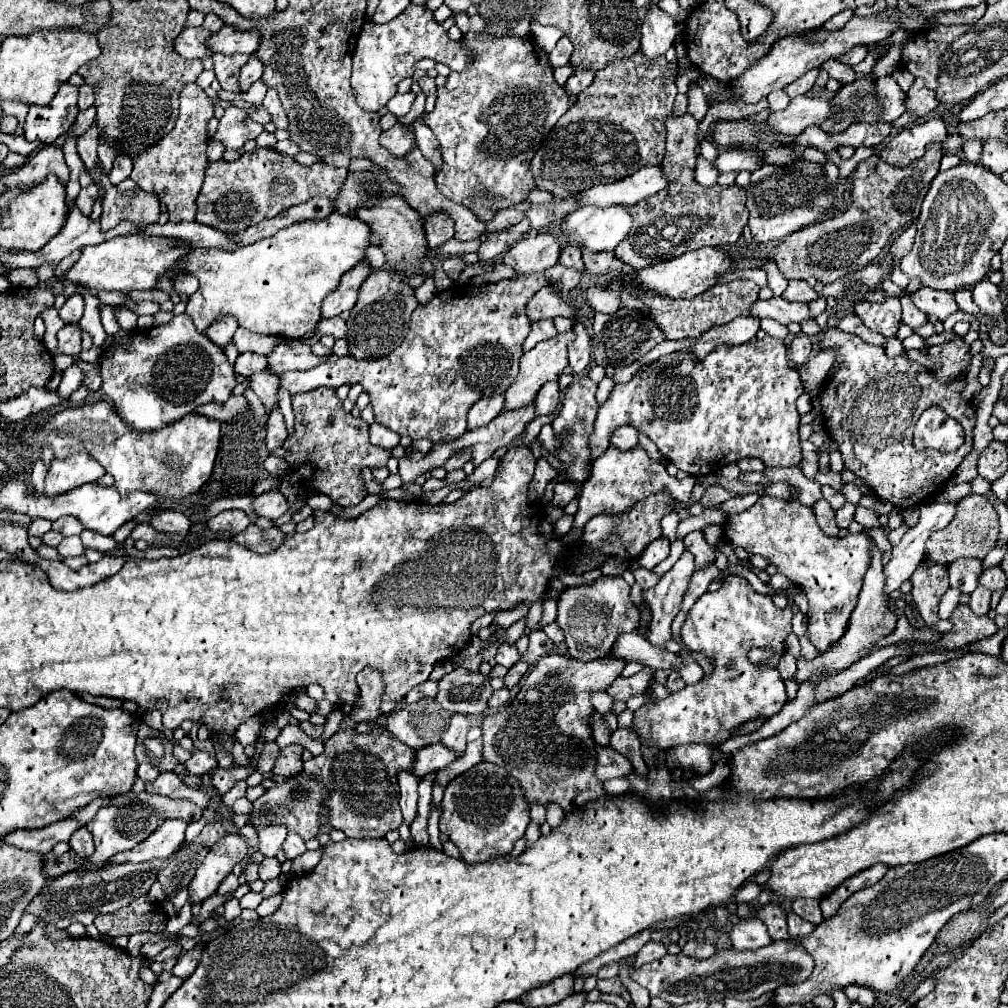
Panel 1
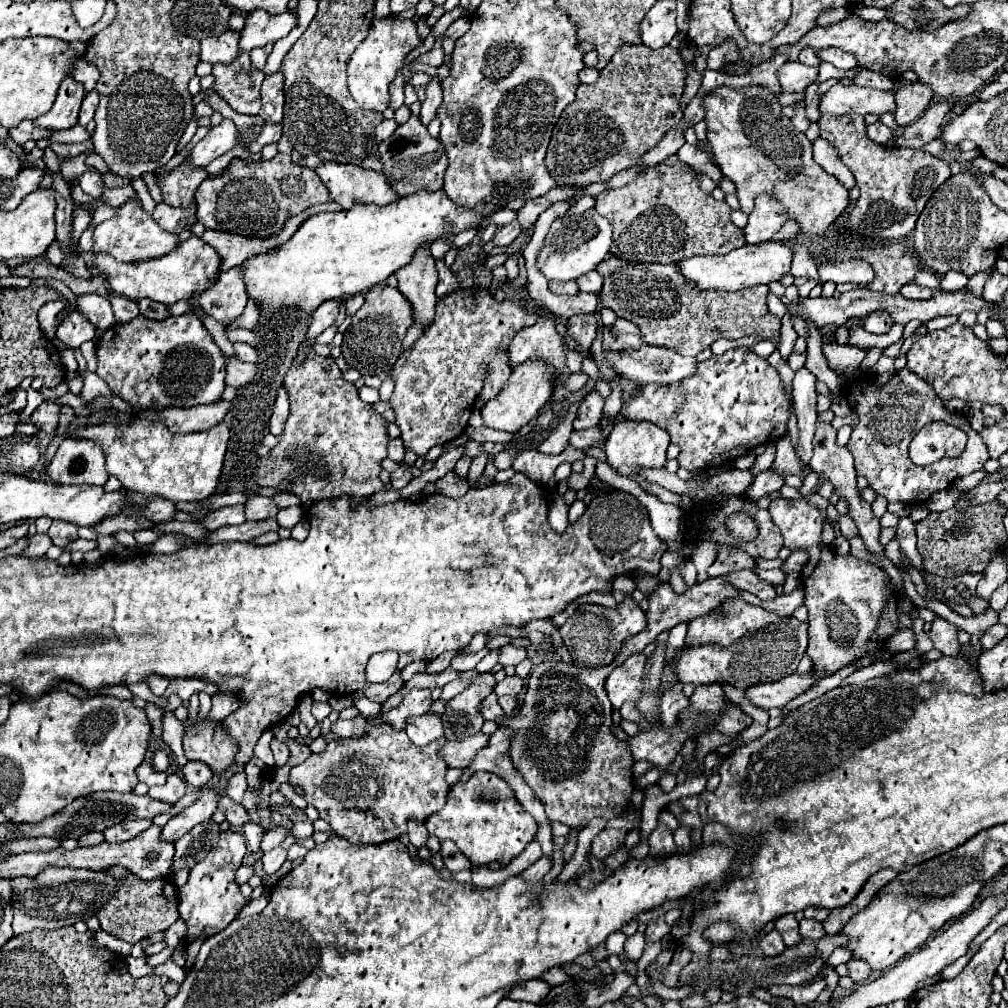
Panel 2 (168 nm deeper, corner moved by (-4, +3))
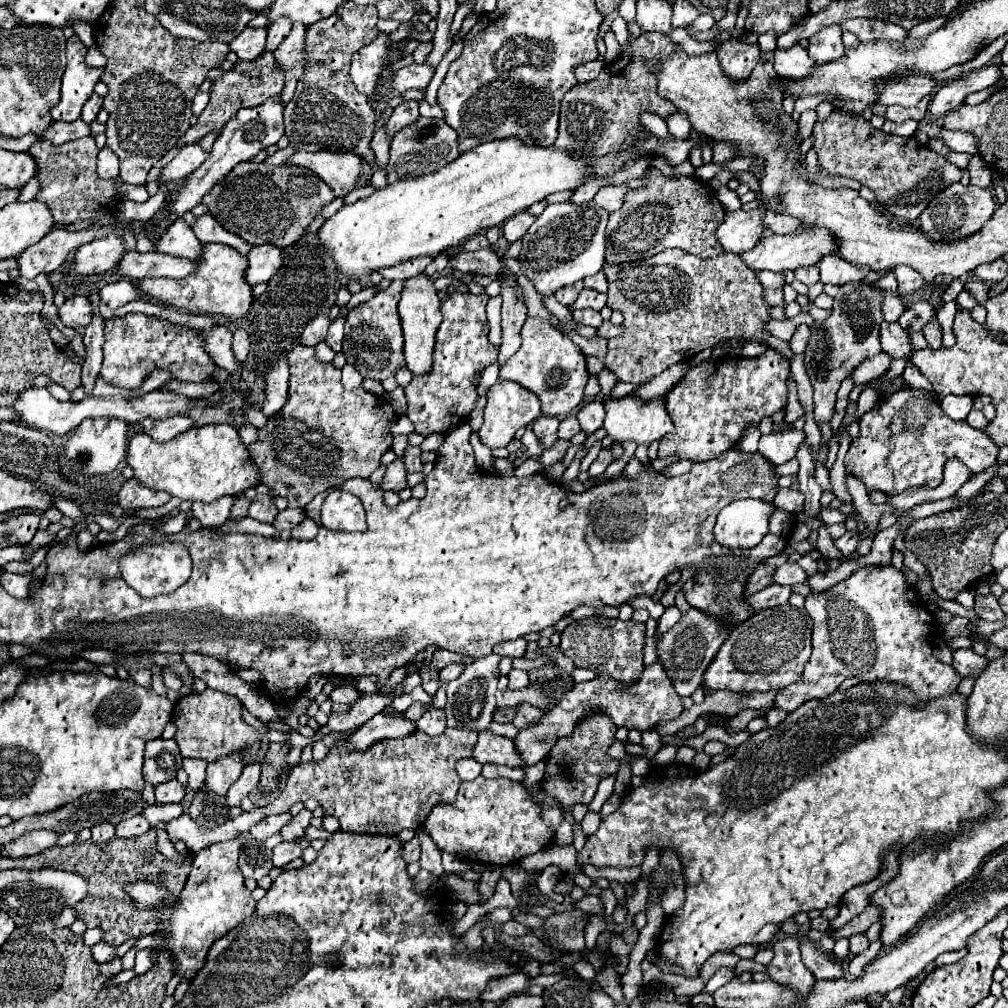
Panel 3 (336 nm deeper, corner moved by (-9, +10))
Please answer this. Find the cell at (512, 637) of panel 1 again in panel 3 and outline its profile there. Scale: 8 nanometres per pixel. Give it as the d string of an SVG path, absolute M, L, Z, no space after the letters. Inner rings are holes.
M453 663L451 665L448 665L440 671L439 681L441 683L447 683L452 681L453 679L456 679L462 673L464 668L465 665L459 663Z

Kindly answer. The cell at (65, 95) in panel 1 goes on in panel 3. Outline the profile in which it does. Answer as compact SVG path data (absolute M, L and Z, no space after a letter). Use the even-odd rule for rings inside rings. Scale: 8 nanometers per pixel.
M79 37L67 39L67 69L63 73L61 85L61 101L55 109L51 109L51 117L55 121L75 121L81 117L81 109L87 99L93 95L95 83L101 81L103 69L89 67L85 63L87 47L79 41Z

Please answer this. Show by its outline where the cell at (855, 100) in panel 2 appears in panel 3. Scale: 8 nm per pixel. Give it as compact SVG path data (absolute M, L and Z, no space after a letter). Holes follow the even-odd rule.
M933 75L925 77L903 77L903 81L887 81L883 93L879 93L881 105L903 105L915 107L923 97L931 95L937 87Z

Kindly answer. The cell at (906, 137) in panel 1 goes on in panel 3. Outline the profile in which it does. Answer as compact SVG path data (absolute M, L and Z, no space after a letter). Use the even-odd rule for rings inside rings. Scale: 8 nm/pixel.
M987 65L987 67L983 67L979 71L971 71L967 75L963 73L959 79L941 87L933 95L933 99L929 103L929 111L933 117L941 117L943 113L955 111L967 95L981 91L981 89L987 89L987 87L995 85L999 79L1001 79L1001 71L995 65Z

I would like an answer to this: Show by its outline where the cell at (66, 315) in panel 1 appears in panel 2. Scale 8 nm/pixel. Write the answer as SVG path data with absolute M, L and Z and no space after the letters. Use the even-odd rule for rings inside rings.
M82 294L76 298L76 308L84 314L96 328L110 328L116 324L110 302L100 294Z

